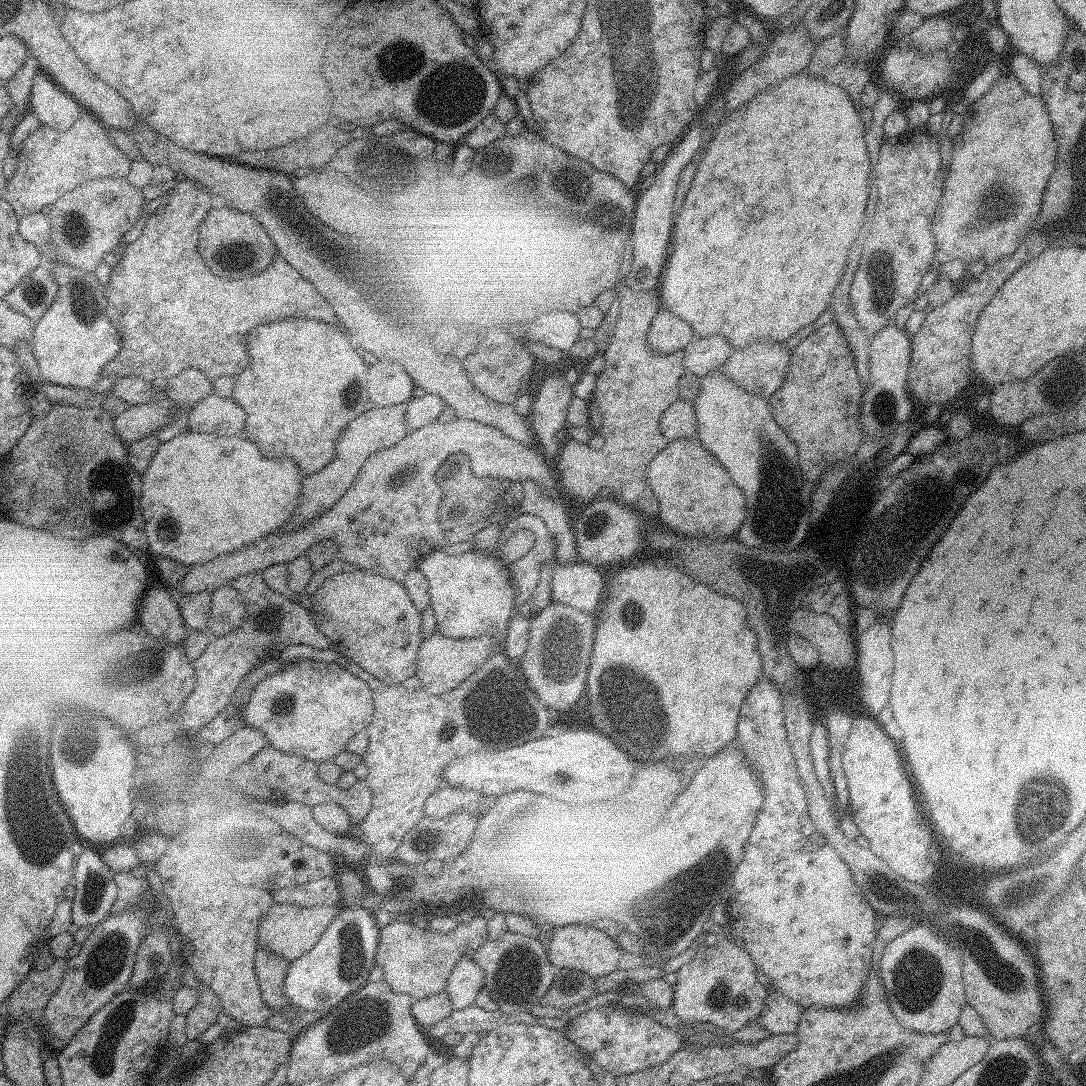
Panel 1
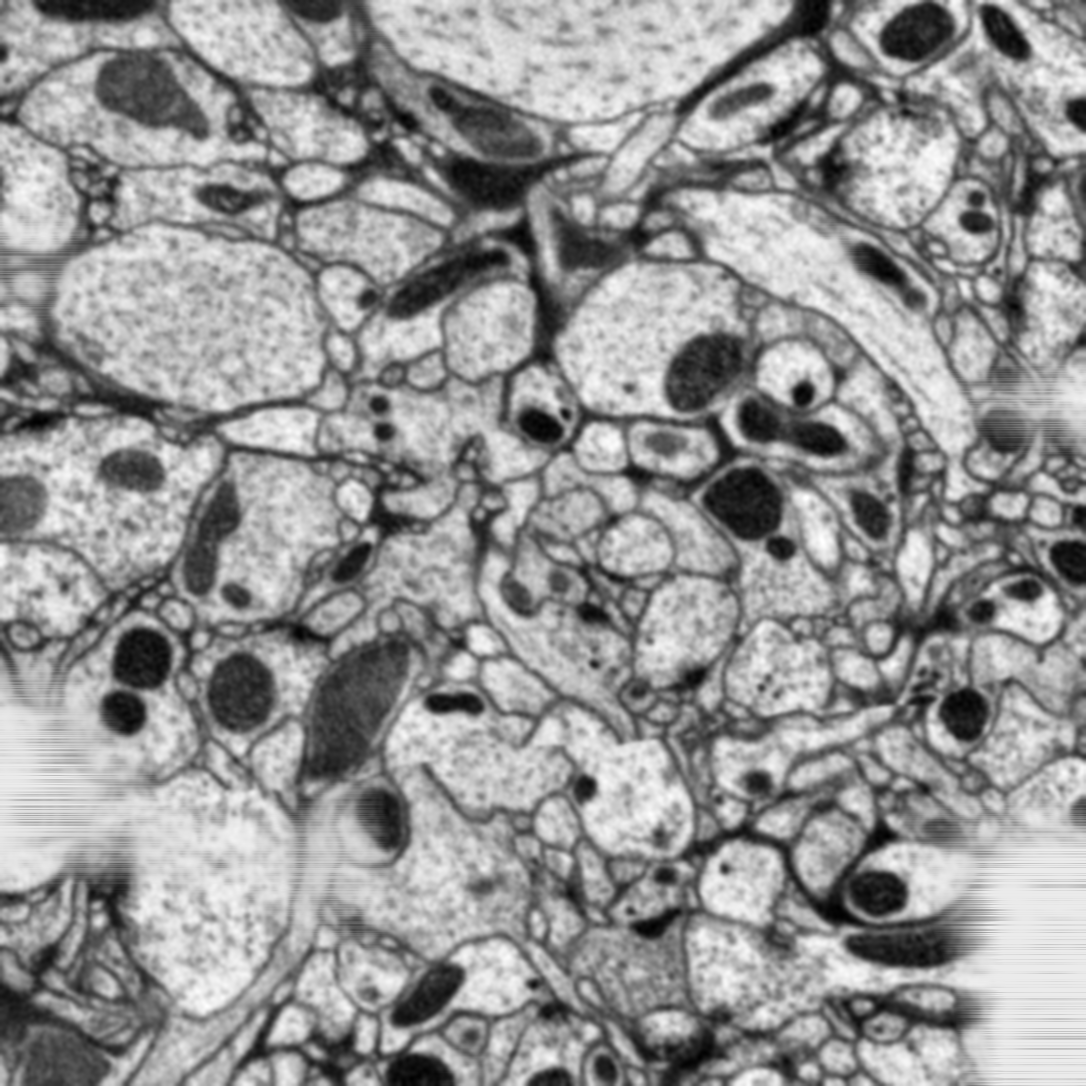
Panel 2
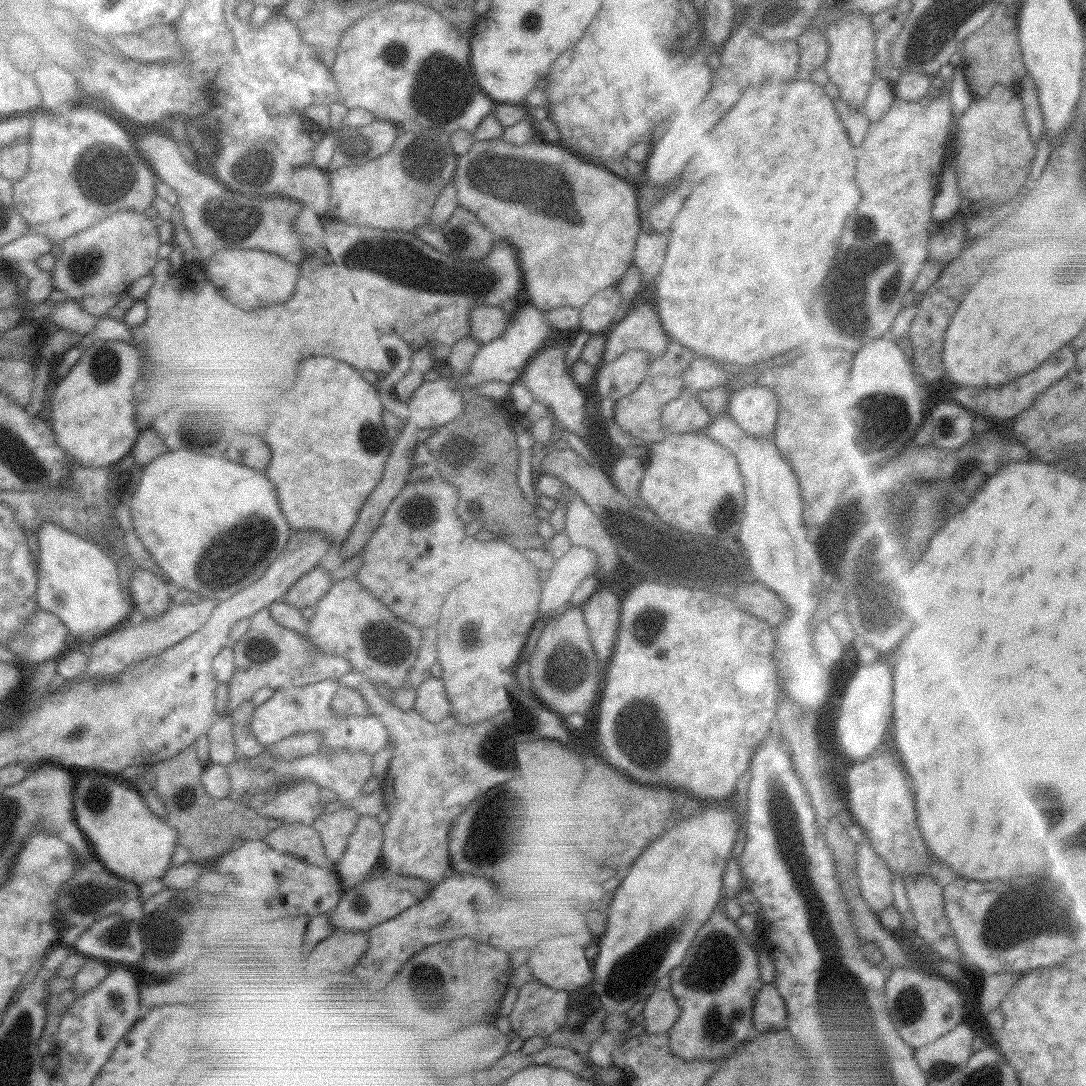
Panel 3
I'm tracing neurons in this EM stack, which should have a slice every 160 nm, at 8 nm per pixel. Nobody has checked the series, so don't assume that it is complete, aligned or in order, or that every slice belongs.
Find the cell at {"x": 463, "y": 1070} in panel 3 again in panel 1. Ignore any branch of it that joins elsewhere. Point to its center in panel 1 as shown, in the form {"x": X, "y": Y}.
{"x": 428, "y": 1011}

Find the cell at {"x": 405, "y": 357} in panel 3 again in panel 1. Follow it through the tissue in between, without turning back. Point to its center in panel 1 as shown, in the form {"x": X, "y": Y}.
{"x": 389, "y": 385}

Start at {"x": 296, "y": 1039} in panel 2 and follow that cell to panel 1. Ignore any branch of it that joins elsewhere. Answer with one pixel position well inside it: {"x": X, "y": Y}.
{"x": 53, "y": 107}

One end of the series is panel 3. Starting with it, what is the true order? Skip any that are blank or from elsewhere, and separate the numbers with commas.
3, 1, 2

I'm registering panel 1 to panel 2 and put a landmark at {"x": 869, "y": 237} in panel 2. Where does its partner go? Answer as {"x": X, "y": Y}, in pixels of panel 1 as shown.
{"x": 726, "y": 878}

